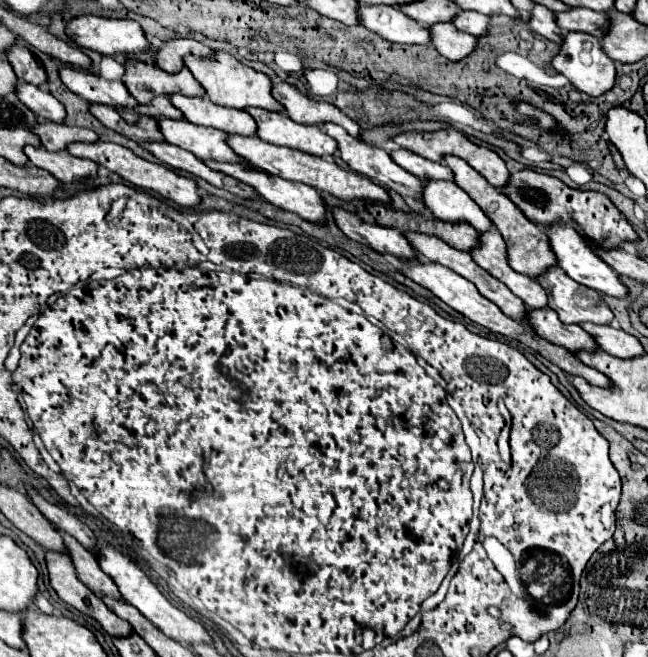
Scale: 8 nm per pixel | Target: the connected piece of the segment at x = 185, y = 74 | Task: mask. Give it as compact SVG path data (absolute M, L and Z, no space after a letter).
M126 59L124 69L126 77L122 77L122 81L128 87L128 93L138 103L148 103L156 95L172 95L172 93L182 93L188 97L206 95L200 83L196 83L196 79L186 67L178 73L166 73L156 65L148 65L138 59Z

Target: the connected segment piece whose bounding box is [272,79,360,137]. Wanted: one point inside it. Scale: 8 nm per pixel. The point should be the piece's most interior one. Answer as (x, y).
(300, 107)

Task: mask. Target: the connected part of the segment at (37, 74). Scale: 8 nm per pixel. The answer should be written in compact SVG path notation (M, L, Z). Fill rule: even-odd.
M12 45L6 51L6 59L10 61L10 65L12 65L12 69L14 69L14 73L20 81L26 81L26 83L32 83L32 85L38 85L38 87L46 85L44 67L26 47Z

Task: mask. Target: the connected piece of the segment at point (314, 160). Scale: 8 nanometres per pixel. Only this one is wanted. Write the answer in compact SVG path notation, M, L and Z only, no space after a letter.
M228 135L228 145L232 147L232 151L236 151L236 155L240 155L240 159L244 159L246 163L272 173L272 175L280 175L284 179L290 181L300 181L306 183L310 187L316 187L318 191L328 191L340 199L366 199L366 201L380 201L380 203L388 203L388 193L386 189L382 189L380 185L372 183L368 177L358 175L350 169L342 169L338 167L334 161L322 159L322 157L314 157L308 155L304 151L296 151L290 147L280 147L280 145L272 145L268 141L262 141L260 137L242 137L242 135Z

